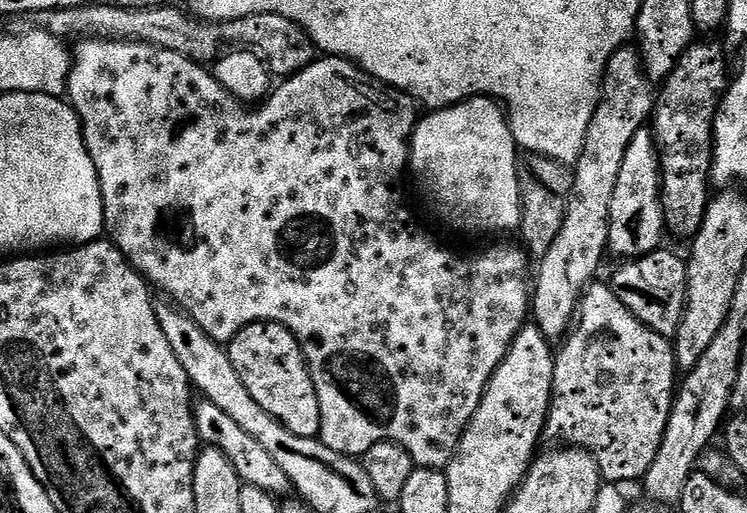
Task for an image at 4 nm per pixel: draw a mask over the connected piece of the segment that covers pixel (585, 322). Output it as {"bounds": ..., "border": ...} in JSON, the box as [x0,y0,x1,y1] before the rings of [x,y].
{"bounds":[546,283,678,482],"border":[[[589,283],[588,289],[581,291],[578,296],[578,307],[574,313],[574,323],[571,325],[570,331],[563,337],[562,343],[559,345],[558,351],[555,353],[552,361],[552,385],[550,387],[550,399],[548,402],[548,410],[546,413],[546,432],[552,436],[557,436],[557,441],[563,442],[568,446],[583,448],[589,452],[592,460],[596,463],[596,470],[601,477],[608,482],[621,482],[620,480],[636,480],[639,481],[644,475],[645,461],[651,457],[656,451],[656,446],[660,440],[660,434],[664,431],[664,421],[666,419],[666,409],[671,405],[674,399],[674,389],[678,384],[678,375],[674,372],[675,357],[672,355],[670,340],[668,340],[659,331],[648,328],[638,318],[634,318],[634,314],[630,314],[630,310],[626,310],[626,306],[622,306],[622,302],[618,302],[618,298],[613,294],[612,289],[607,283],[600,284]]]}

